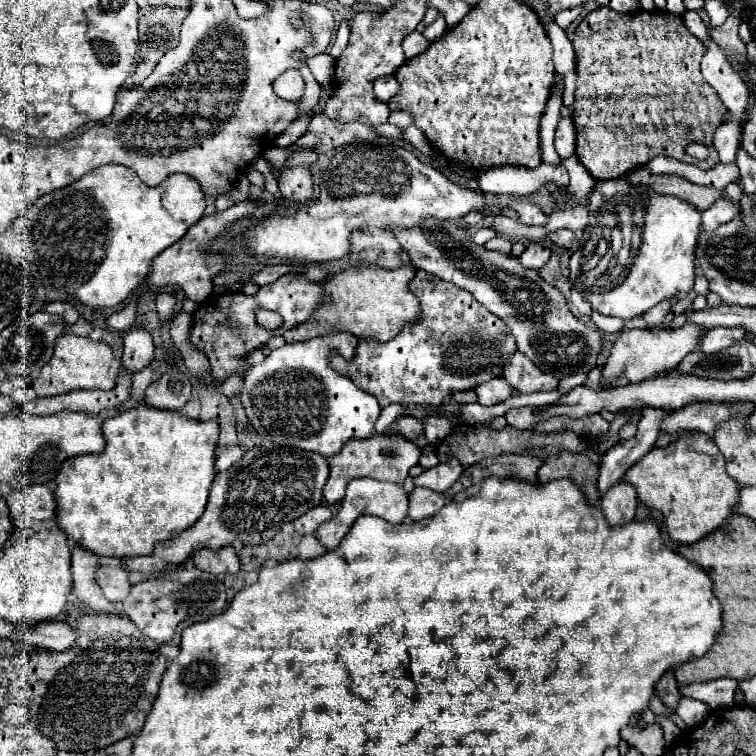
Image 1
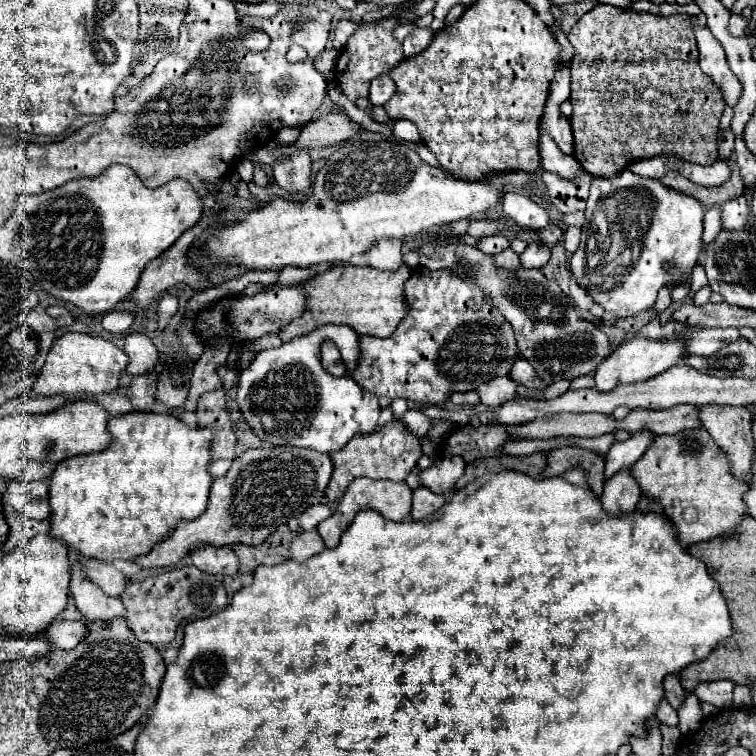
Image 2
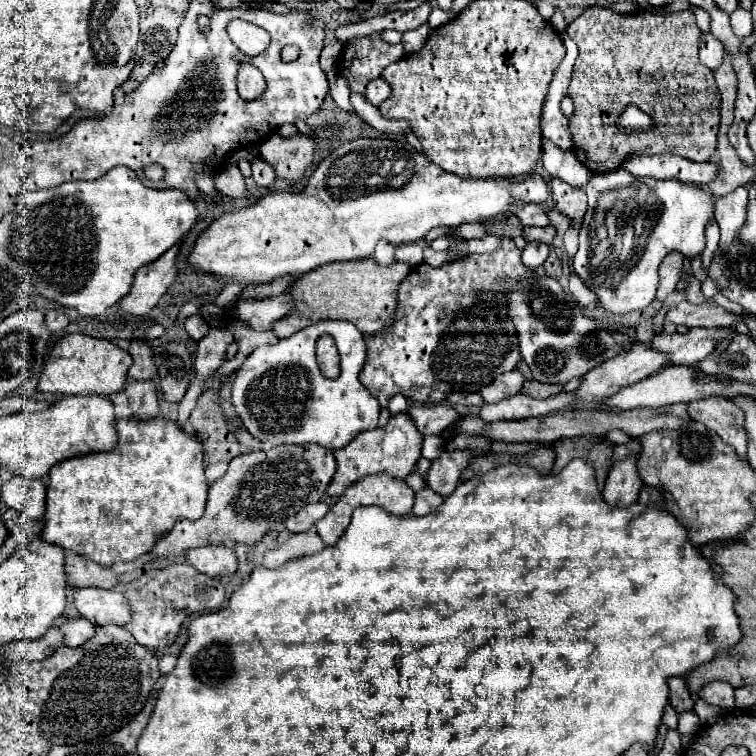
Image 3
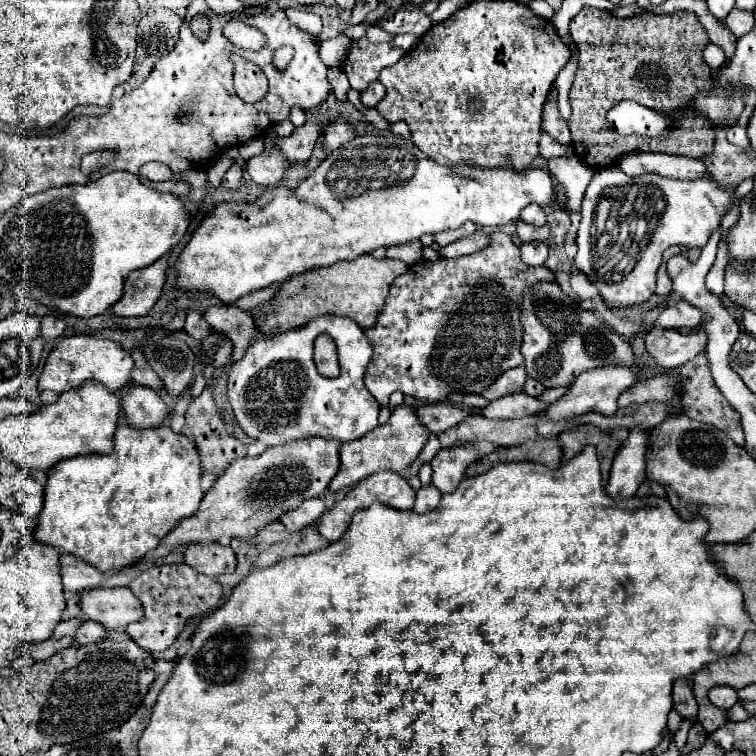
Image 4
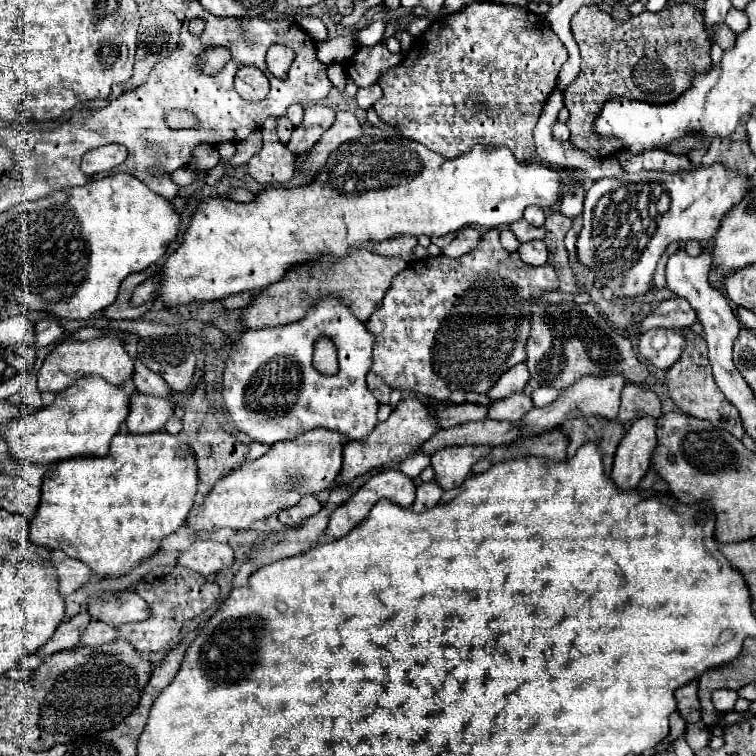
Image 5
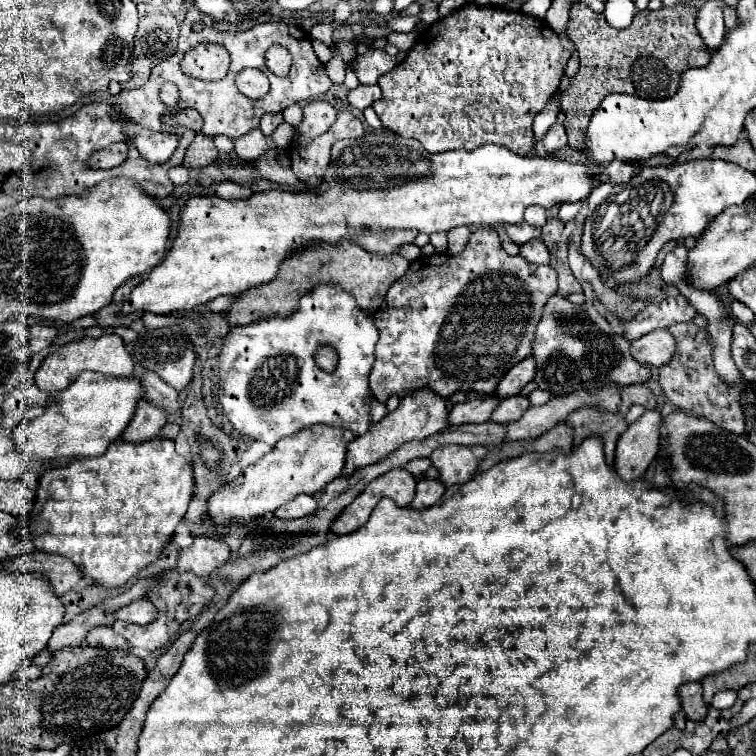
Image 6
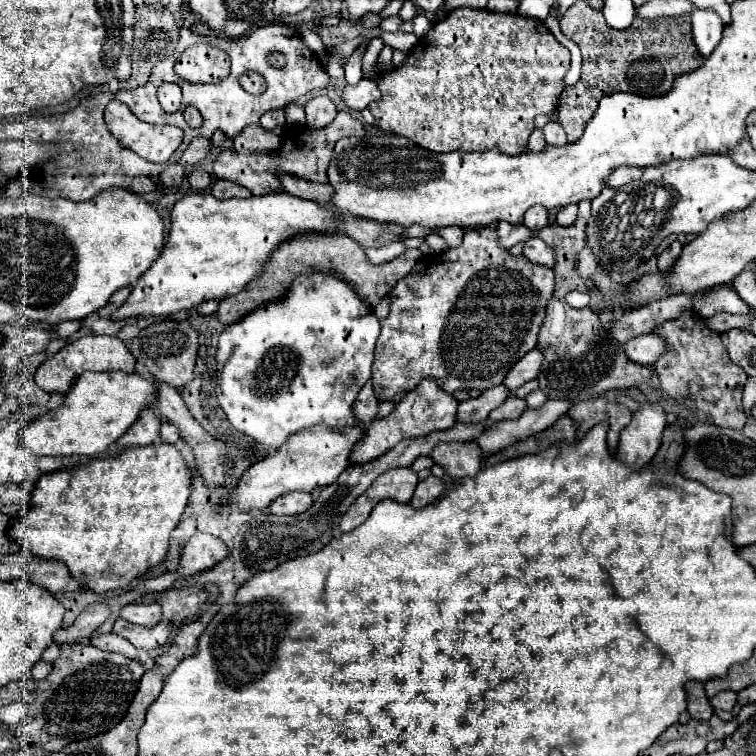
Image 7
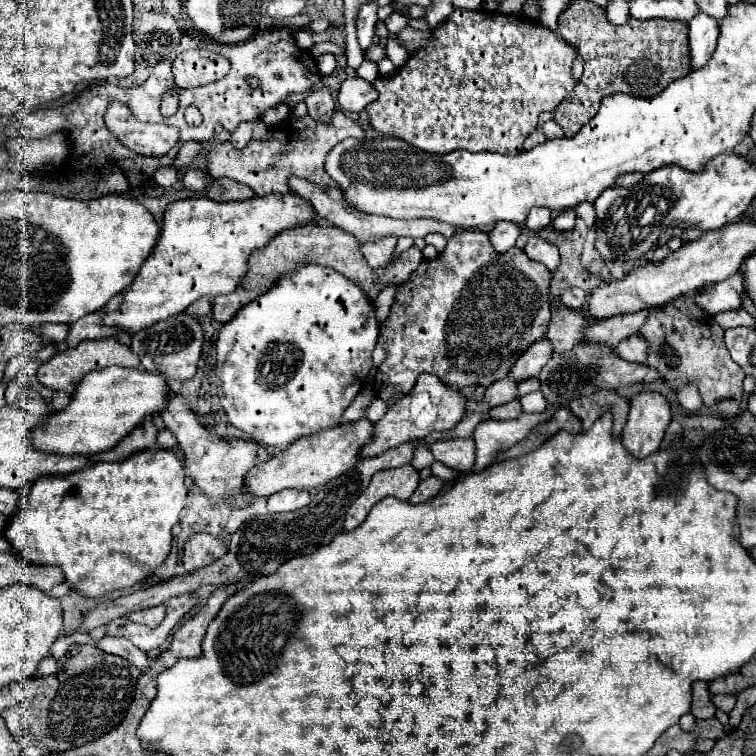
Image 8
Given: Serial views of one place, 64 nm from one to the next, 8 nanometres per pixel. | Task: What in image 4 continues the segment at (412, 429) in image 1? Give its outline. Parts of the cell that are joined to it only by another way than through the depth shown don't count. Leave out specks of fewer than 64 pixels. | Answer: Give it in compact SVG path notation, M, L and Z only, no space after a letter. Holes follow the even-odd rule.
M426 404L422 408L416 410L418 412L418 418L420 422L432 432L432 434L440 434L456 424L460 424L464 418L468 416L474 416L474 412L468 412L468 410L462 410L458 406L452 406L452 404Z

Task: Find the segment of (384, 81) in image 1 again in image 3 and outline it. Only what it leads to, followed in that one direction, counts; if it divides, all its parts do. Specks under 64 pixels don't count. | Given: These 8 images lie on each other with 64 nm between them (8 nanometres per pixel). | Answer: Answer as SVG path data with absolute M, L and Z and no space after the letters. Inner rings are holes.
M382 78L368 82L368 88L366 88L366 92L364 92L364 98L366 98L372 106L380 106L380 102L384 102L388 96L390 96L390 86L388 86Z

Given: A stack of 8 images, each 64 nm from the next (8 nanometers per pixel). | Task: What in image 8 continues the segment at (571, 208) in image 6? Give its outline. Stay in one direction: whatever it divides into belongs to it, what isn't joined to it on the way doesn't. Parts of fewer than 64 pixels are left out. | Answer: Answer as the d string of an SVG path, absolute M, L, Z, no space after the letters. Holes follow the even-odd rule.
M564 210L560 212L554 222L552 222L552 228L558 230L558 232L568 232L574 228L574 220L576 220L576 212L574 210Z

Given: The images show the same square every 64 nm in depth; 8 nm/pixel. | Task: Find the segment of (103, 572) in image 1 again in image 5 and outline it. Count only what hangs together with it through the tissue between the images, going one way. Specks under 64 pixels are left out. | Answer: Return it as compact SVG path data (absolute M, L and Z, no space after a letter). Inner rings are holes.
M60 550L50 552L50 564L58 572L58 584L60 584L58 592L60 592L60 596L72 594L74 590L84 586L94 576L84 562L78 562L76 558L68 558Z

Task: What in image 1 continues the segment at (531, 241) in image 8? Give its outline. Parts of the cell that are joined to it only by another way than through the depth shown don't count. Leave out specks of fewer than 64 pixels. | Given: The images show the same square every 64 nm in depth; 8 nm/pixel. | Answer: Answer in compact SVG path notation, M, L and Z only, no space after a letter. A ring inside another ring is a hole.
M532 242L532 244L526 246L526 250L522 252L522 256L520 256L518 260L522 262L524 268L540 270L540 268L548 262L550 254L552 254L552 250L550 250L548 246L542 246L542 244L538 244L538 242Z

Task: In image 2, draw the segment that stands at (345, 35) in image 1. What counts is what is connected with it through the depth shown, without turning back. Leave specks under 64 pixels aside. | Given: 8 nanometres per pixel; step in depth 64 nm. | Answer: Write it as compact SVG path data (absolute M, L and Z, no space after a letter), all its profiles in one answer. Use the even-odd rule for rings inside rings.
M342 20L338 22L336 26L336 32L334 32L334 40L332 40L332 46L336 50L344 48L346 46L346 40L356 32L356 22L350 22L350 20Z

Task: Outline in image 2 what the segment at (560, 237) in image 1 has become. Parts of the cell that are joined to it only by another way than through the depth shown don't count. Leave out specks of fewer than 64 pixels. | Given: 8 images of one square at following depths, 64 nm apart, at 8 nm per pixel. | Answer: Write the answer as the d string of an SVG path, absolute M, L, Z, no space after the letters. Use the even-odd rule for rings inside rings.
M548 224L548 228L542 228L542 230L536 230L536 236L540 242L548 244L548 246L554 246L560 236L562 236L562 230L556 226L556 224Z

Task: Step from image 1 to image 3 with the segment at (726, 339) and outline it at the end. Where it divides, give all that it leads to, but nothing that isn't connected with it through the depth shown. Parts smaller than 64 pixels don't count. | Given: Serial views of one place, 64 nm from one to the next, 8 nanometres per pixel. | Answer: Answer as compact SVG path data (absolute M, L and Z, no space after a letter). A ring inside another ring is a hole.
M692 328L686 334L656 332L650 340L650 346L656 346L656 350L664 350L664 354L672 354L670 364L692 366L694 362L704 360L714 350L716 340L722 336L732 334L714 328Z

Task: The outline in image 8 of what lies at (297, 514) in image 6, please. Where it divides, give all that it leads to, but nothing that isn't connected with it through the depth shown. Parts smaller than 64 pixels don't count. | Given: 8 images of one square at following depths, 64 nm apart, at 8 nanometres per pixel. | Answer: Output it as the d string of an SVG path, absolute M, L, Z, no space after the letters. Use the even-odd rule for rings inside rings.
M280 490L268 498L268 512L292 512L308 506L310 494L306 490Z

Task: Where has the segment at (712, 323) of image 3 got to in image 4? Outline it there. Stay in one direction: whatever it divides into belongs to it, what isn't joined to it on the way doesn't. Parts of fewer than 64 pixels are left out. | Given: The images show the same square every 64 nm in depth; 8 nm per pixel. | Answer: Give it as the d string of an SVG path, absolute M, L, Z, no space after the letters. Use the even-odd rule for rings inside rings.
M680 300L680 302L674 302L666 308L660 310L660 316L656 318L654 322L656 326L662 326L662 328L694 328L694 326L700 326L702 324L702 314L690 306L686 300Z

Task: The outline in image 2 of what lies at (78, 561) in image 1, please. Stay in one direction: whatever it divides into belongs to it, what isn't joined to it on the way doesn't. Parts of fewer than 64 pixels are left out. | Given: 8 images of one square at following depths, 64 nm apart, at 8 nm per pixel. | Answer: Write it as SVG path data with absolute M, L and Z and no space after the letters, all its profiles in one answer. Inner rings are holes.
M78 564L72 566L72 580L70 580L70 592L76 602L76 608L82 612L86 620L112 620L112 618L126 618L122 598L112 598L104 594L96 584L88 582L82 568Z

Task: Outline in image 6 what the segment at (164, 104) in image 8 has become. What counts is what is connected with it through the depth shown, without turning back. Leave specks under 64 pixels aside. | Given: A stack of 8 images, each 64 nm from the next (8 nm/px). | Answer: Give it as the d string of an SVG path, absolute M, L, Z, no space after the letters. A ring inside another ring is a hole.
M166 82L160 91L160 98L168 108L176 108L176 100L178 100L179 92L176 86L170 82Z

